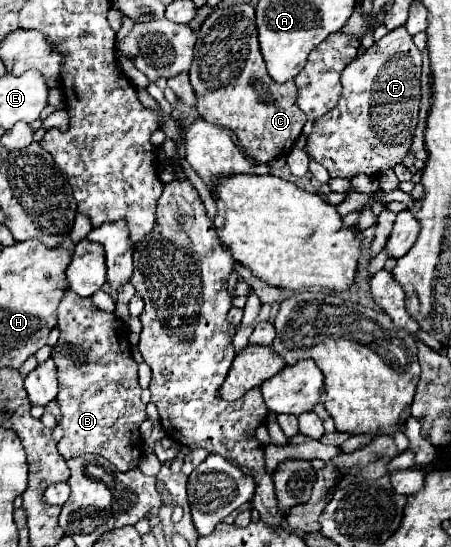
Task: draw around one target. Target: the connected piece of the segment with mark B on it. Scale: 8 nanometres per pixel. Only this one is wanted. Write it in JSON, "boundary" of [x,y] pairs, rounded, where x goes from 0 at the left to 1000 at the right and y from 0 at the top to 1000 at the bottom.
{"boundary":[[[151,530],[129,559],[129,600],[133,622],[115,636],[115,658],[129,673],[133,698],[124,735],[142,757],[133,768],[133,779],[142,782],[142,801],[129,808],[133,830],[146,841],[182,830],[217,830],[248,845],[266,863],[302,856],[315,837],[310,775],[324,768],[324,742],[310,731],[315,709],[306,702],[306,665],[293,654],[288,625],[275,607],[275,585],[257,574],[226,570],[200,545],[182,545]]]}

